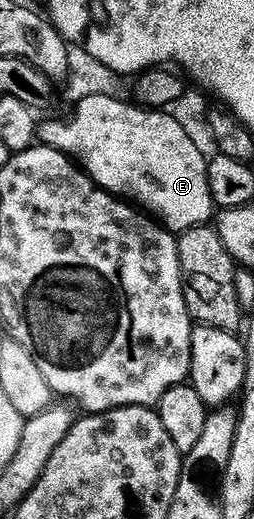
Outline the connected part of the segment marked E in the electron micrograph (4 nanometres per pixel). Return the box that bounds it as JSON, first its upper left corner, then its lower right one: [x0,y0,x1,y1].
[37,95,213,235]

